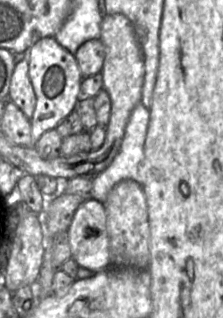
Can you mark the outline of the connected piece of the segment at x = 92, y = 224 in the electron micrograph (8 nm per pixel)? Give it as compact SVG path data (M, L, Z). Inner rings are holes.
M89 197L77 208L67 229L72 259L93 273L110 267L106 218L103 204Z

